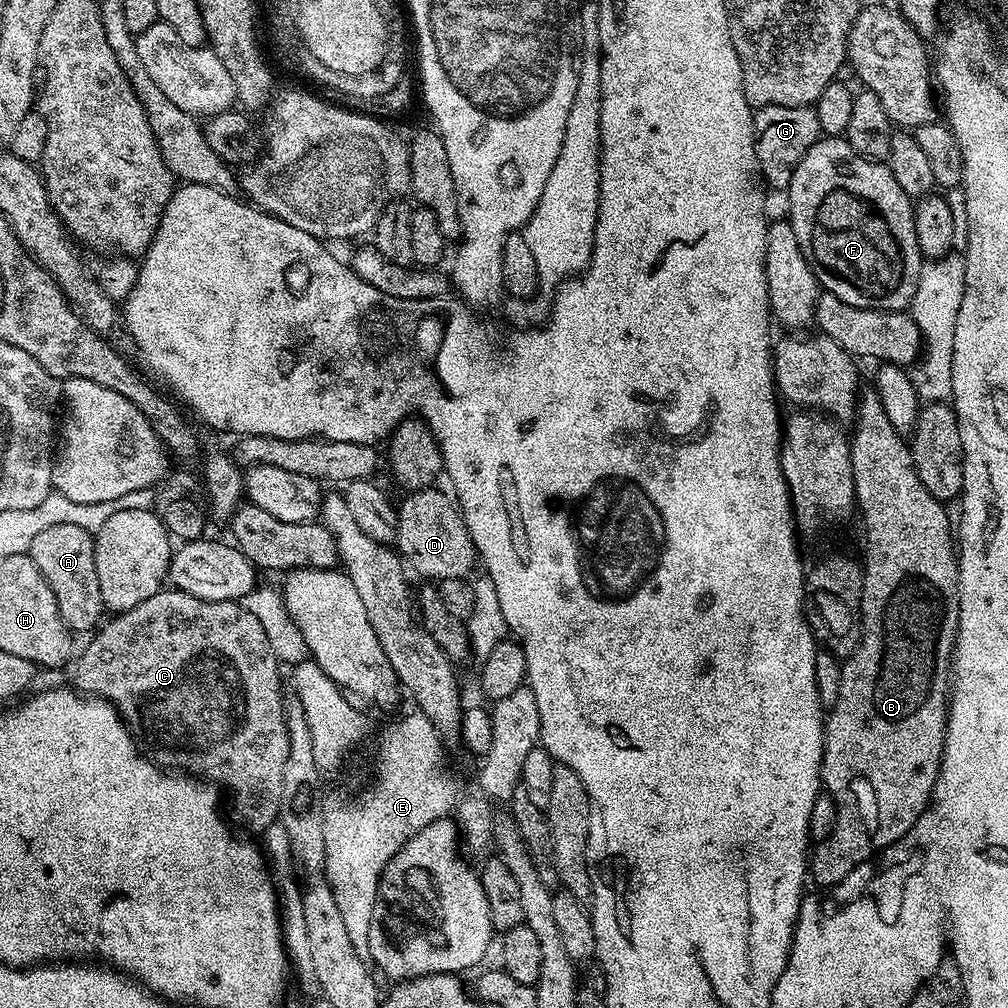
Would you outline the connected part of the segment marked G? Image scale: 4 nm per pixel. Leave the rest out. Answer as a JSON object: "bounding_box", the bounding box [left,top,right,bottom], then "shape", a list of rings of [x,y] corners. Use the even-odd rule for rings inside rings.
{"bounding_box":[754,106,822,189],"shape":[[[766,106],[755,113],[754,127],[756,129],[756,157],[760,163],[760,173],[764,175],[767,187],[769,189],[787,189],[790,178],[794,174],[798,162],[806,154],[806,150],[810,150],[810,146],[814,146],[814,142],[821,139],[822,133],[815,107]]]}

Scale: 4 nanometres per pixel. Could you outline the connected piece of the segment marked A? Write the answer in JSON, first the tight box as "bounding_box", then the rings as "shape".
{"bounding_box":[27,524,106,634],"shape":[[[59,524],[37,534],[27,550],[27,555],[31,556],[34,566],[38,566],[42,578],[46,578],[50,590],[54,590],[58,614],[62,614],[62,622],[73,634],[91,633],[101,623],[100,615],[106,612],[102,588],[98,586],[98,569],[94,566],[95,545],[93,533],[82,526]]]}

